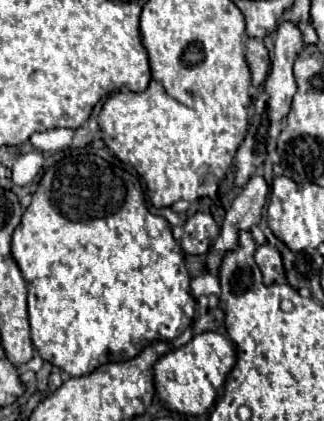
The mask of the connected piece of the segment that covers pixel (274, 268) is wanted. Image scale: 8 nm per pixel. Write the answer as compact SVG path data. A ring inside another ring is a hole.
M257 246L255 252L255 262L263 274L263 284L273 284L275 278L283 272L283 262L281 262L281 254L277 248L271 246Z

